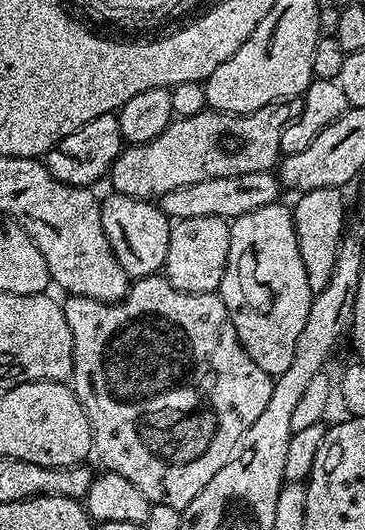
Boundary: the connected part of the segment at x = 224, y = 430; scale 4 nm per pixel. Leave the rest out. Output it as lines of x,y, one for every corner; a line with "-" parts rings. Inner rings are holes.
155,275
152,277
139,277
131,284
130,290
122,296
121,301
107,303
88,299
87,297
67,296
61,302
64,311
64,319
68,319
68,328
72,330
72,363
74,364
74,375
72,378
72,388
74,394
80,399
84,411
88,415
88,423
92,427
92,439
94,447
93,456
102,460
103,470
124,475
128,483
132,483
136,488
150,500
151,505
163,505
164,507
176,507
186,509
204,487
208,487
212,475
228,463
240,435
256,423
256,419
264,411
264,406
268,404
268,398
272,395
274,378
269,377
244,351
240,339
236,335
236,327
232,327
232,319
228,315
228,307
224,307
221,296
217,292
213,293
185,293
172,283
166,280
165,276

